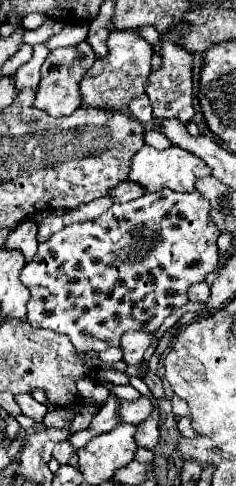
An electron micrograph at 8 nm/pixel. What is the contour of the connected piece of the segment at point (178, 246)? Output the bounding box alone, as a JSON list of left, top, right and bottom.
[21,190,219,354]

